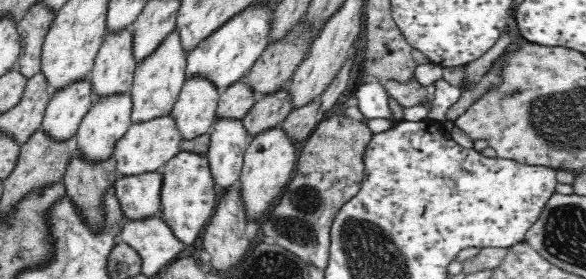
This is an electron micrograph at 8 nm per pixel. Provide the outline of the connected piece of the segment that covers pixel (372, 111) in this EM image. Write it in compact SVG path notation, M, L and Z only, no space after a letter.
M369 80L359 86L356 96L359 111L367 121L381 117L391 120L389 94L387 94L385 88L378 81Z

